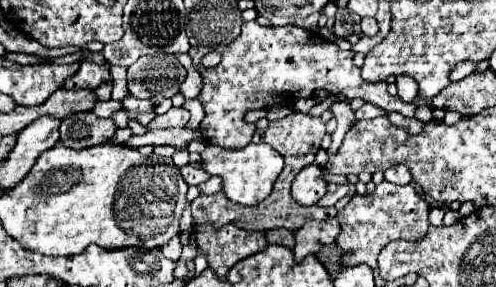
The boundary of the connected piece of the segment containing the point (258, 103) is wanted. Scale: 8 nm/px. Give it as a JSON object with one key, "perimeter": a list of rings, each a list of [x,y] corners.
{"perimeter":[[[256,21],[242,23],[242,33],[224,47],[216,47],[222,55],[222,63],[214,69],[202,67],[202,57],[208,53],[206,47],[190,47],[194,67],[202,75],[202,91],[198,101],[202,103],[206,117],[200,123],[208,137],[204,141],[220,145],[224,149],[242,149],[252,141],[256,125],[246,123],[244,115],[252,109],[266,109],[280,101],[308,99],[314,91],[324,89],[332,95],[342,95],[346,99],[364,99],[388,113],[396,111],[404,117],[414,117],[416,105],[404,103],[398,95],[388,95],[388,83],[366,83],[360,69],[352,63],[354,51],[342,51],[338,45],[322,39],[318,33],[300,29],[296,25],[284,27],[264,27]]]}

